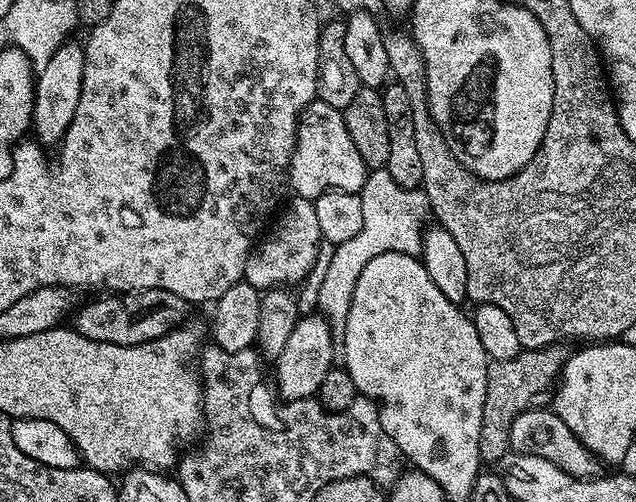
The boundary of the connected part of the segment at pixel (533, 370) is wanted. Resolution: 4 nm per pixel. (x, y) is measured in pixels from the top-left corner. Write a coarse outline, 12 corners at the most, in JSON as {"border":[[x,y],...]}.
{"border":[[564,344],[522,349],[487,371],[482,462],[510,452],[509,428],[560,378]]}

